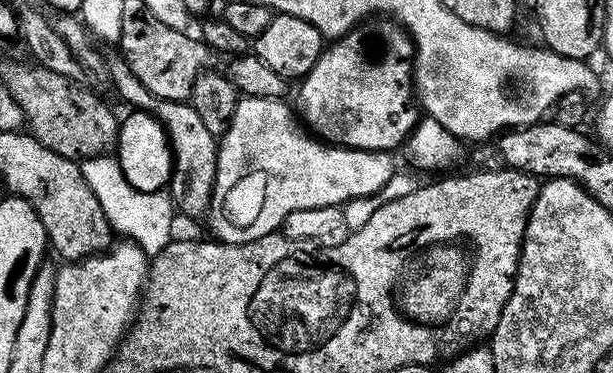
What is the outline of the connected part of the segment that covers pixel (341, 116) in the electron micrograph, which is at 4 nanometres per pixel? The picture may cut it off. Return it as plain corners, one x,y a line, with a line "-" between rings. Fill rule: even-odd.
377,21
370,29
369,35
364,35
361,29
354,29
343,38
330,42
322,50
317,64
300,80
301,83
301,111
300,118
304,126
308,128
314,136
320,137
326,144
336,145
338,147
352,147
358,151
389,151
406,142
411,128
418,122
419,115
409,108
409,99
411,103
411,60
413,58
413,43
408,34
396,22

